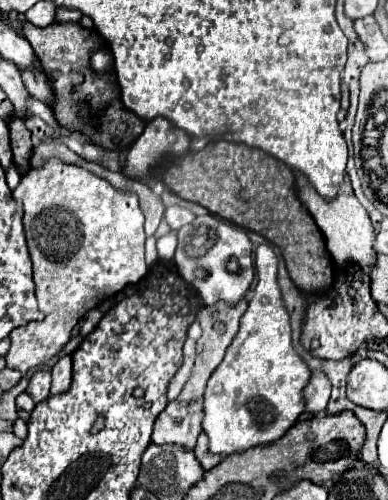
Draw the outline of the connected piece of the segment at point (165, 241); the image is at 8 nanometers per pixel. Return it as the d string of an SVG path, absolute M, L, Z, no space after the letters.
M171 230L169 234L161 236L157 240L157 250L159 250L159 258L161 260L171 260L173 258L173 252L175 252L175 246L177 246L177 232Z

